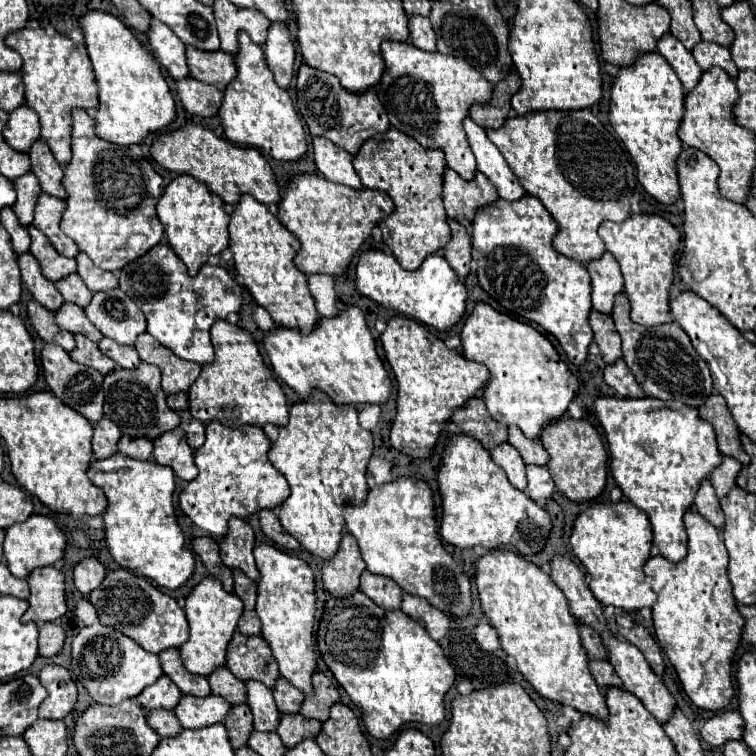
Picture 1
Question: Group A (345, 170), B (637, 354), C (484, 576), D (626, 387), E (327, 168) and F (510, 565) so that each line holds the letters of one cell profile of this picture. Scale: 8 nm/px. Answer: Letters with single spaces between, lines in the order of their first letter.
A E
B
C F
D

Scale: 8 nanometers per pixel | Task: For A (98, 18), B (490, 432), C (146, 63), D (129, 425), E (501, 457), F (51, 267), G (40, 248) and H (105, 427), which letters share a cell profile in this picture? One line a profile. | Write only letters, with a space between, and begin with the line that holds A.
A C
B
D
E
F G
H

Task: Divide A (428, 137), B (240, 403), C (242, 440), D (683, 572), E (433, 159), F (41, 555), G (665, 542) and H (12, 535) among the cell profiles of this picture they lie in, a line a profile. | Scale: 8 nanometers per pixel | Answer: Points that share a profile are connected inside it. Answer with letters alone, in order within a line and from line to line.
A
B
C
D
E
F H
G

